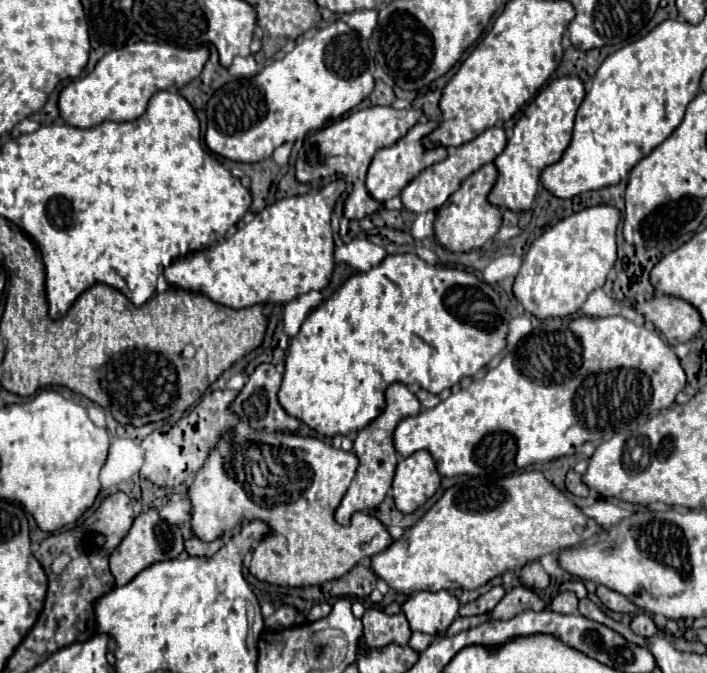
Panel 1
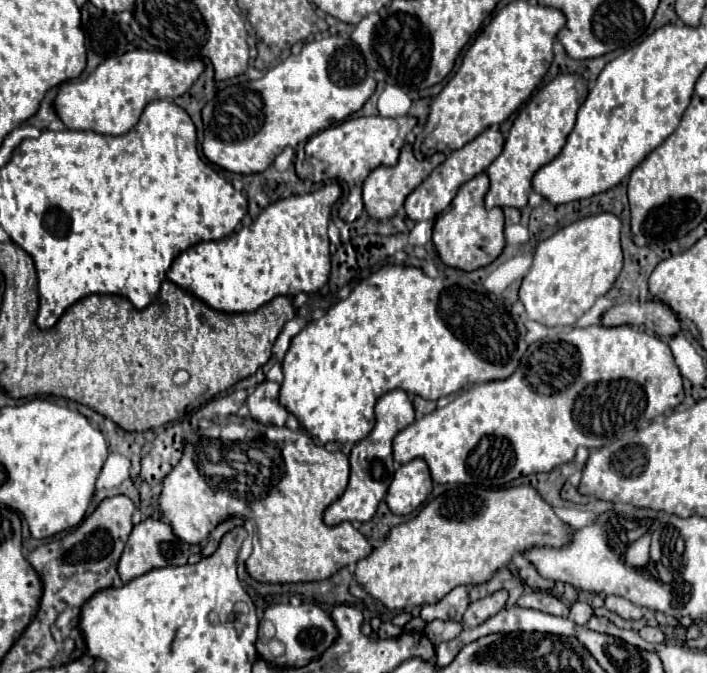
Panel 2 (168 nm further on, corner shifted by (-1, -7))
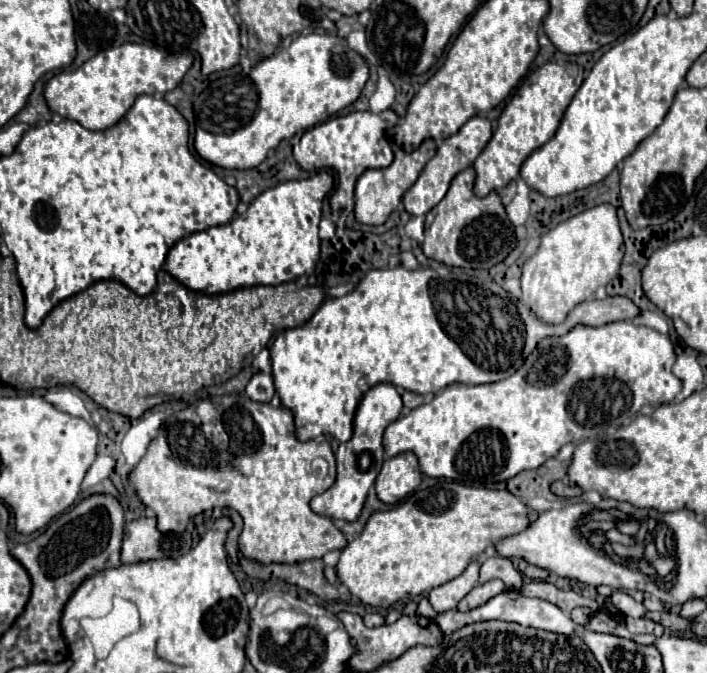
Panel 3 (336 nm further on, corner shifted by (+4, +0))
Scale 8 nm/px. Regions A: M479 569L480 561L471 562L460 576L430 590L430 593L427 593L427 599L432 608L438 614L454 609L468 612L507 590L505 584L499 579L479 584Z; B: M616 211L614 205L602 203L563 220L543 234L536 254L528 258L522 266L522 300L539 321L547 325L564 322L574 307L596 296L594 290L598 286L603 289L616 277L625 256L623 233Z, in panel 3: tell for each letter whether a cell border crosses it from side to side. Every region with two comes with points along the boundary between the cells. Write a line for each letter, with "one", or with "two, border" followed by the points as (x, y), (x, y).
A: two, border (477, 582), (458, 602), (457, 608)
B: one

